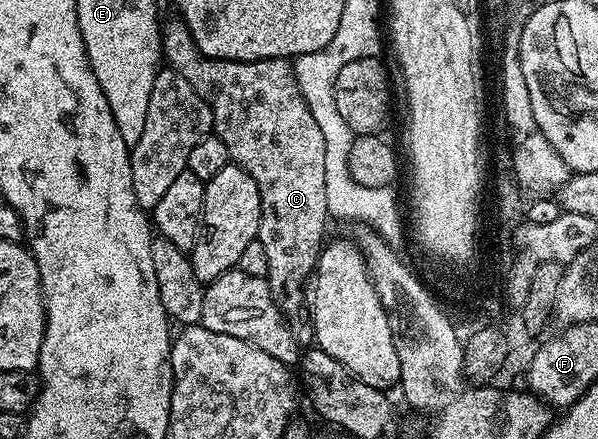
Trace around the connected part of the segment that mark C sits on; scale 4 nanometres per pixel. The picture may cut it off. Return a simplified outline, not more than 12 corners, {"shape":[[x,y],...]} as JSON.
{"shape":[[162,55],[257,182],[265,277],[300,346],[329,213],[325,134],[290,59]]}

